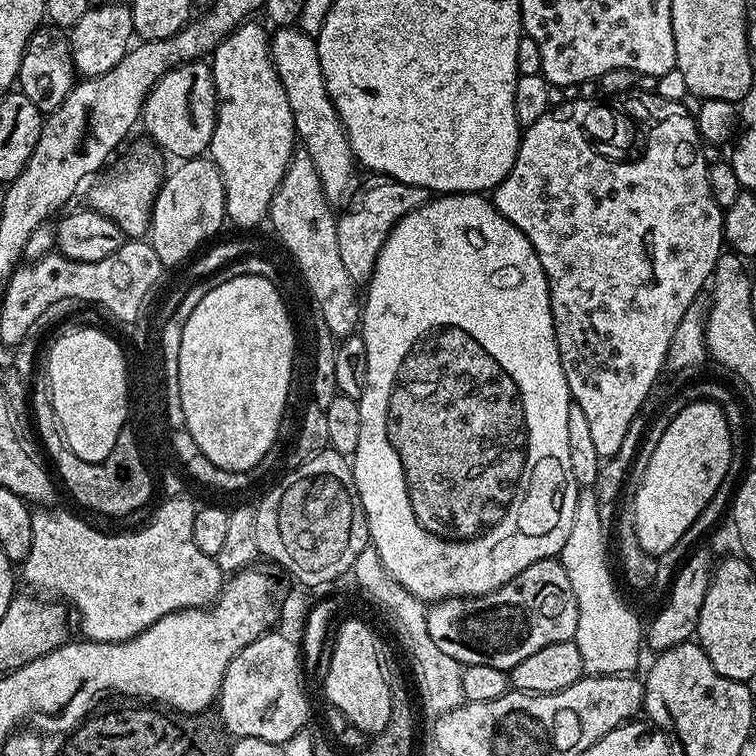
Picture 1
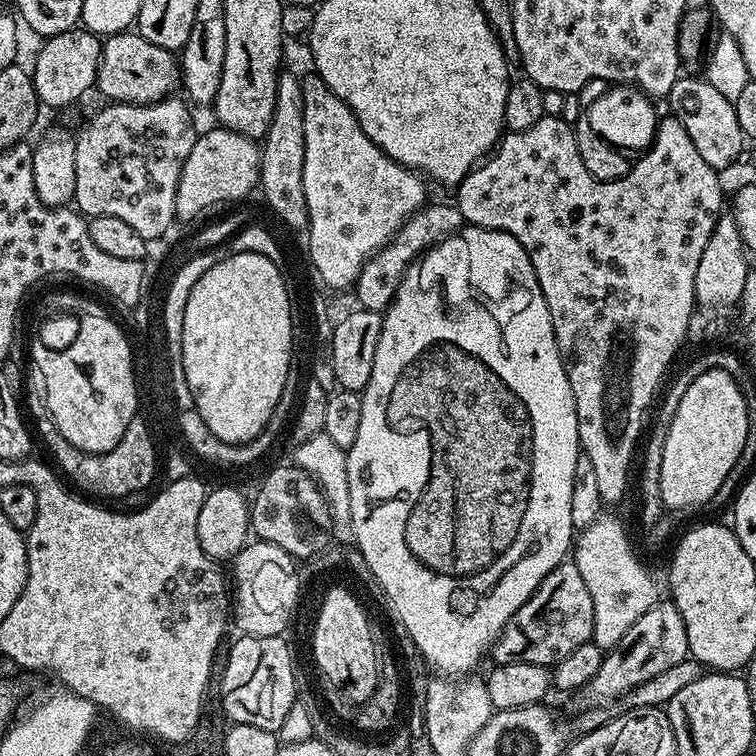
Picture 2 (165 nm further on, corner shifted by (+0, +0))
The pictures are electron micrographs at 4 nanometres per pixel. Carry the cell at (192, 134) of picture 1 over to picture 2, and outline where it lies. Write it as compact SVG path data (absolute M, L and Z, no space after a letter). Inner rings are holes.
M136 30L119 32L103 41L94 88L97 93L100 91L105 96L105 101L152 104L155 100L173 95L181 84L180 61L173 49L146 42L146 38L142 38Z

